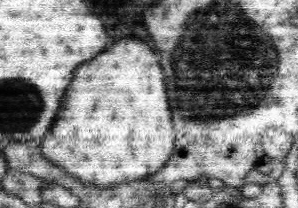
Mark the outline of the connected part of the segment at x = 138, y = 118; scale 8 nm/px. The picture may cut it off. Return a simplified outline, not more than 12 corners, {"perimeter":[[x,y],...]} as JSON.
{"perimeter":[[123,38],[79,66],[45,159],[147,179],[176,138],[157,52]]}

